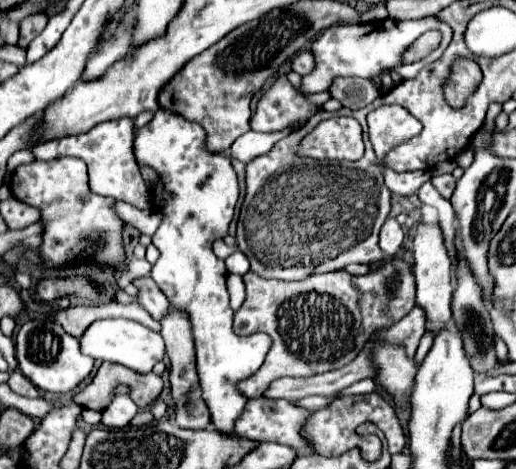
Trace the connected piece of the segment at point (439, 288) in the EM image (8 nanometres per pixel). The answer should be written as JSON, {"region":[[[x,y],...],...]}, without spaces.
{"region":[[[420,223],[414,231],[412,237],[412,247],[414,247],[414,277],[416,277],[416,303],[420,303],[420,307],[424,307],[426,315],[428,315],[428,323],[426,329],[432,329],[434,333],[440,331],[442,327],[446,327],[446,323],[452,319],[452,293],[454,293],[454,285],[452,285],[452,271],[450,271],[450,259],[442,241],[442,233],[438,227],[430,227],[426,223]]]}

